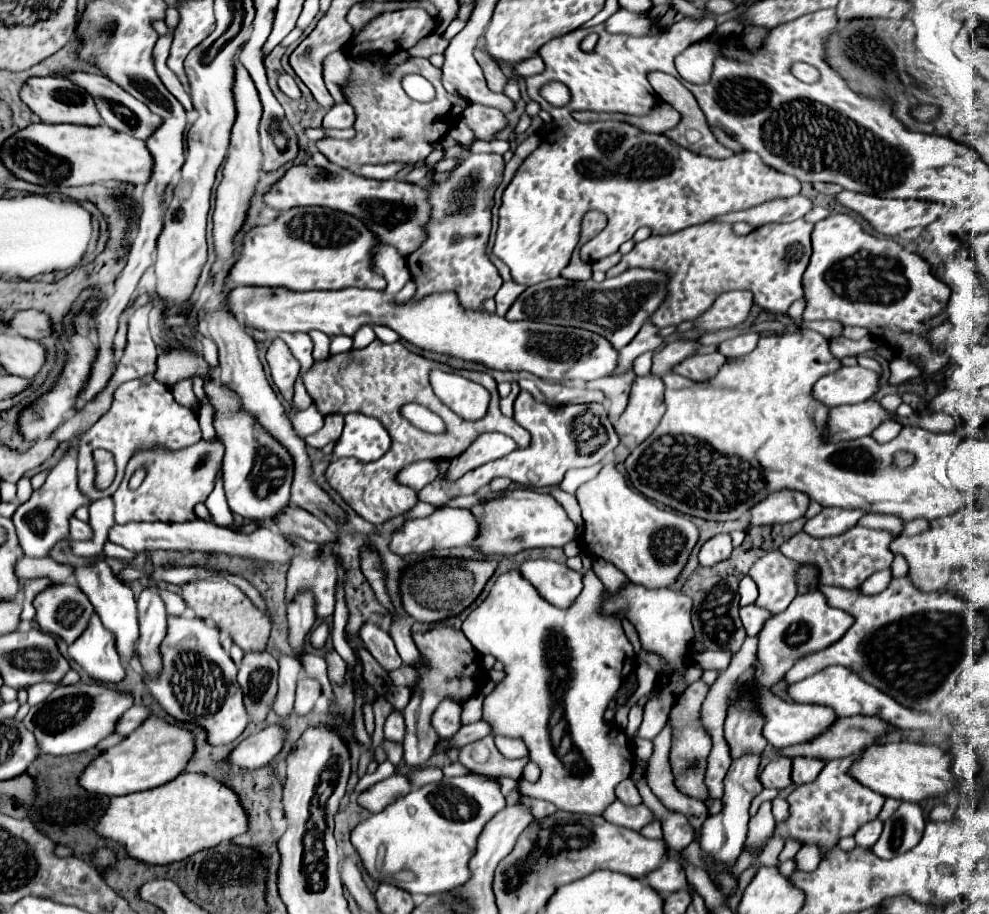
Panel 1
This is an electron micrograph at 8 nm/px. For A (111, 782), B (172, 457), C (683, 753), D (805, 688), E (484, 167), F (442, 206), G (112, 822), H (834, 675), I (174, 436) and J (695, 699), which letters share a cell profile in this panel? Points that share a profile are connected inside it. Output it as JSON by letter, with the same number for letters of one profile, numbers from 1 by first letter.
{"A":1,"B":2,"C":3,"D":4,"E":5,"F":5,"G":6,"H":4,"I":7,"J":3}

